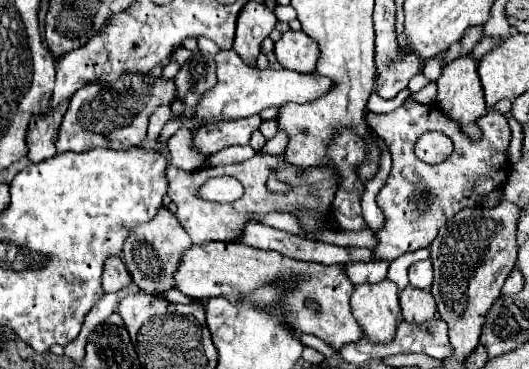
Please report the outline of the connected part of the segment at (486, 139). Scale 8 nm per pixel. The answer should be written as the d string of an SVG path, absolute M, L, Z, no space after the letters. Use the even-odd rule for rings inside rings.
M411 98L403 102L397 110L389 114L367 114L367 122L377 132L377 136L387 144L393 166L389 172L389 178L385 186L377 194L377 204L385 214L385 226L375 234L379 240L379 246L375 248L377 260L395 260L405 252L413 252L419 248L427 248L433 238L437 236L437 230L453 218L459 210L471 206L479 206L481 198L499 186L503 186L509 162L507 162L507 146L509 146L509 124L507 118L499 112L487 112L487 116L479 118L479 128L483 130L483 138L477 142L471 142L459 132L457 124L449 118L445 118L439 108L419 104ZM425 132L443 132L453 142L451 156L441 164L425 164L415 158L413 146L415 140Z

